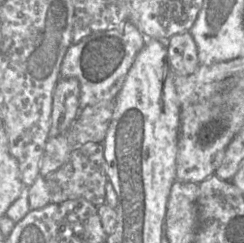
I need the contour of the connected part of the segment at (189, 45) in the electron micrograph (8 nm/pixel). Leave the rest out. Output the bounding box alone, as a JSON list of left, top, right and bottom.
[166,32,200,75]

